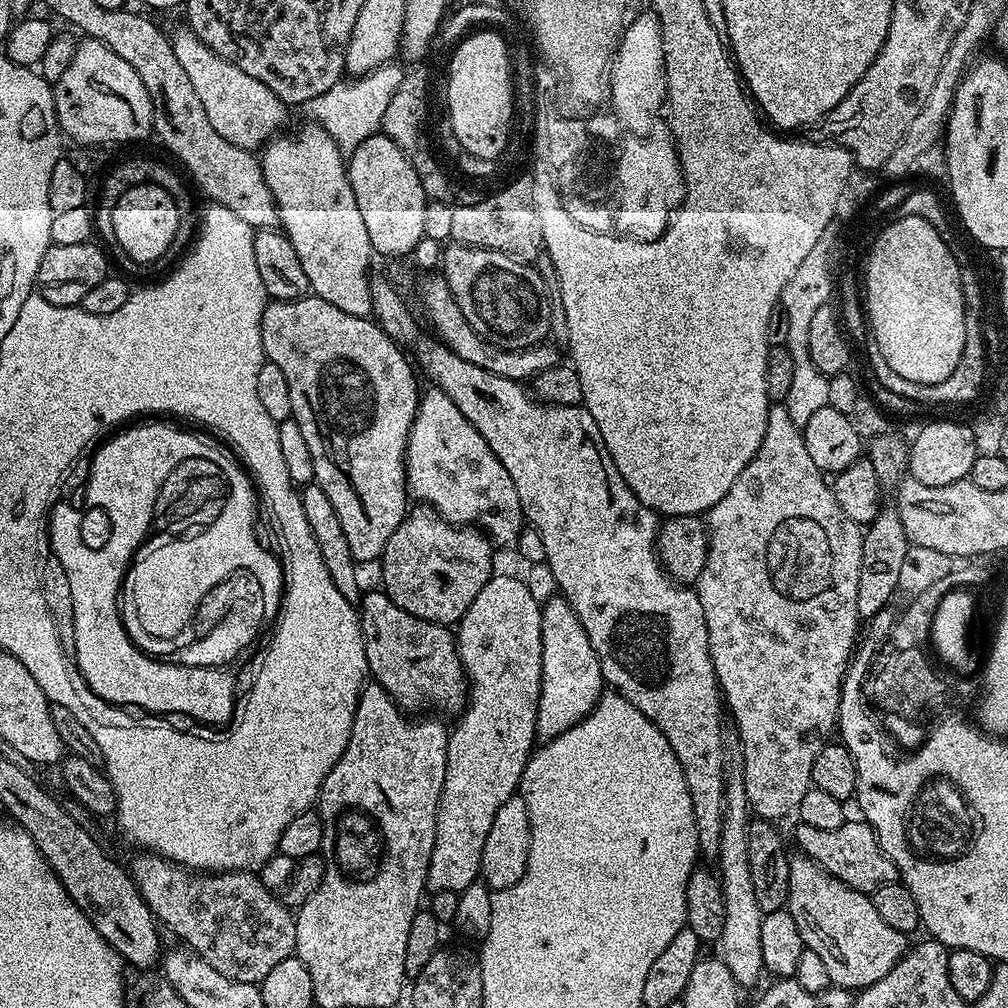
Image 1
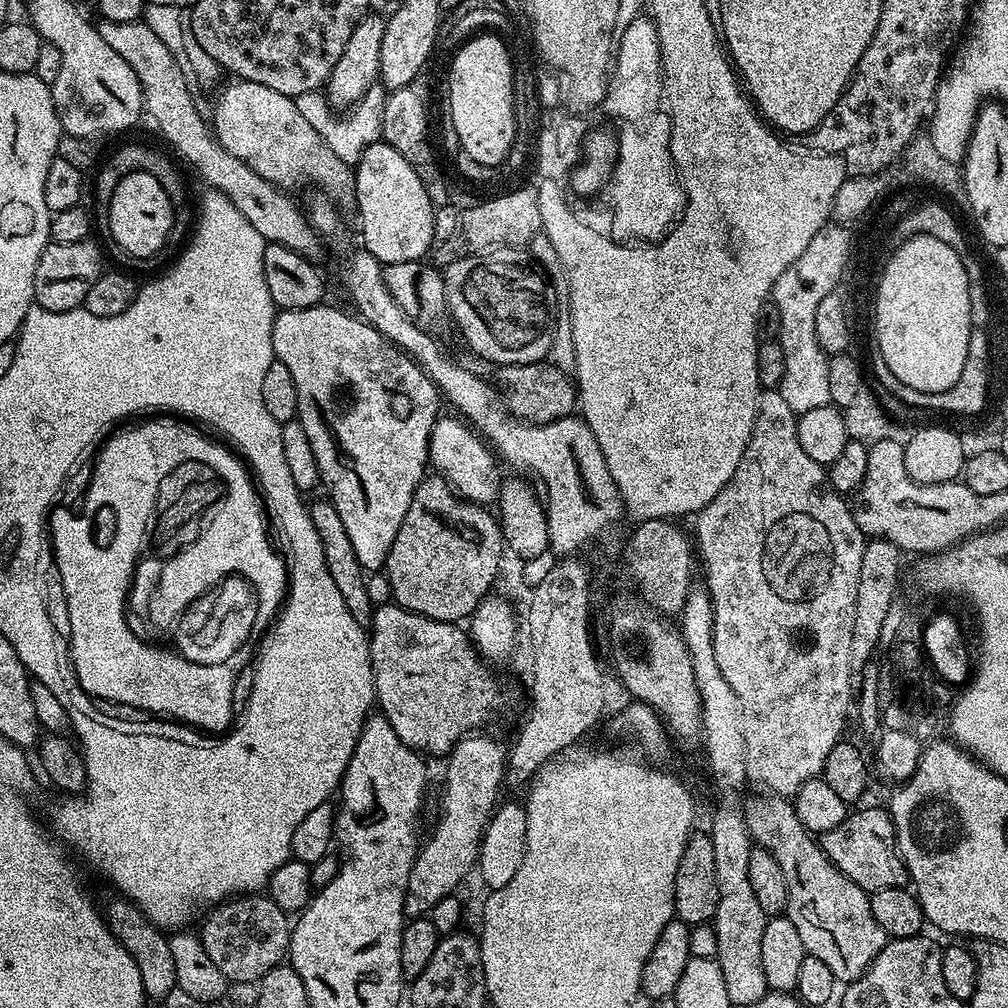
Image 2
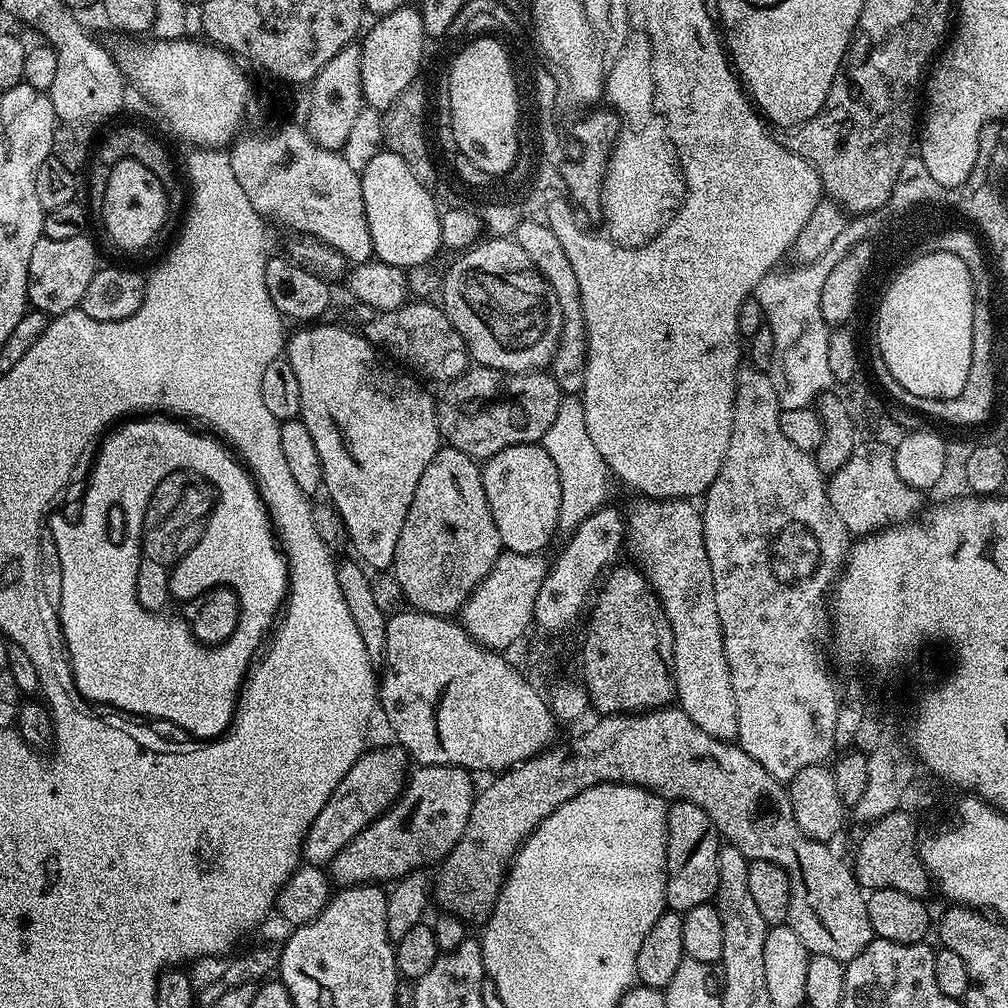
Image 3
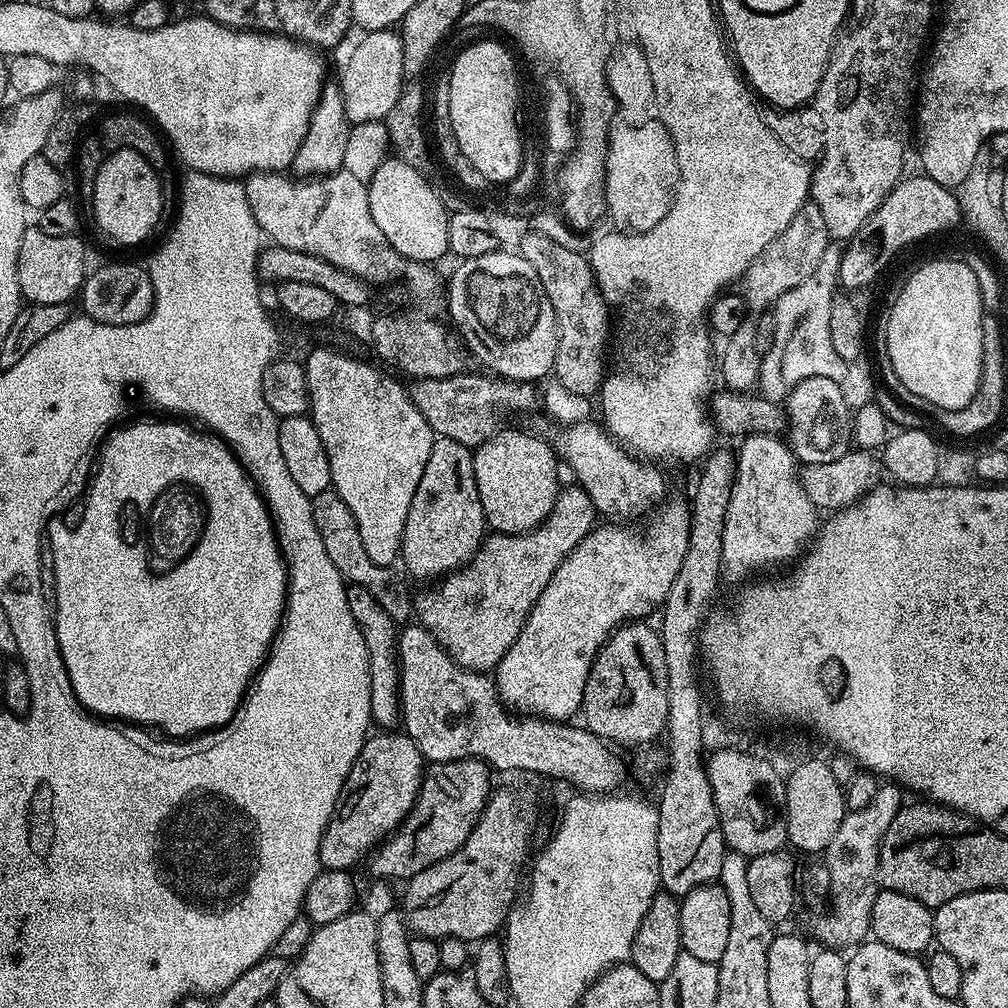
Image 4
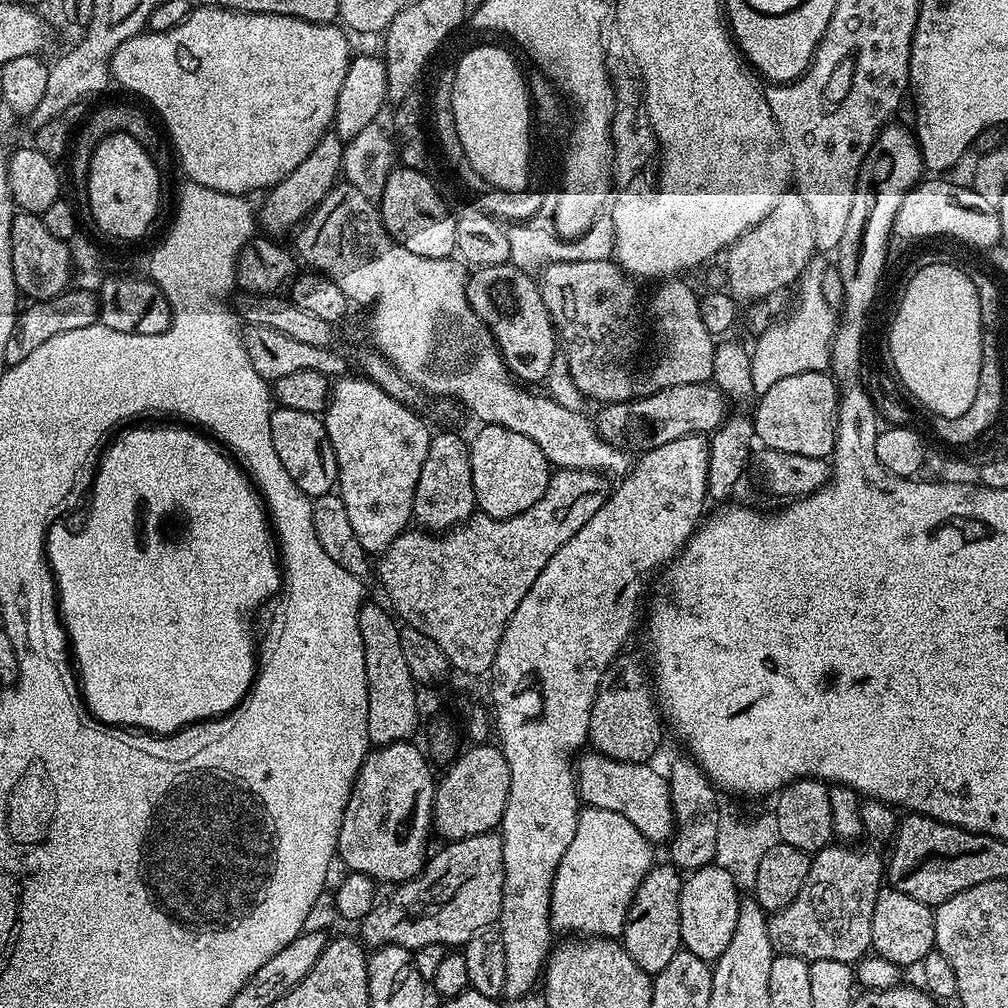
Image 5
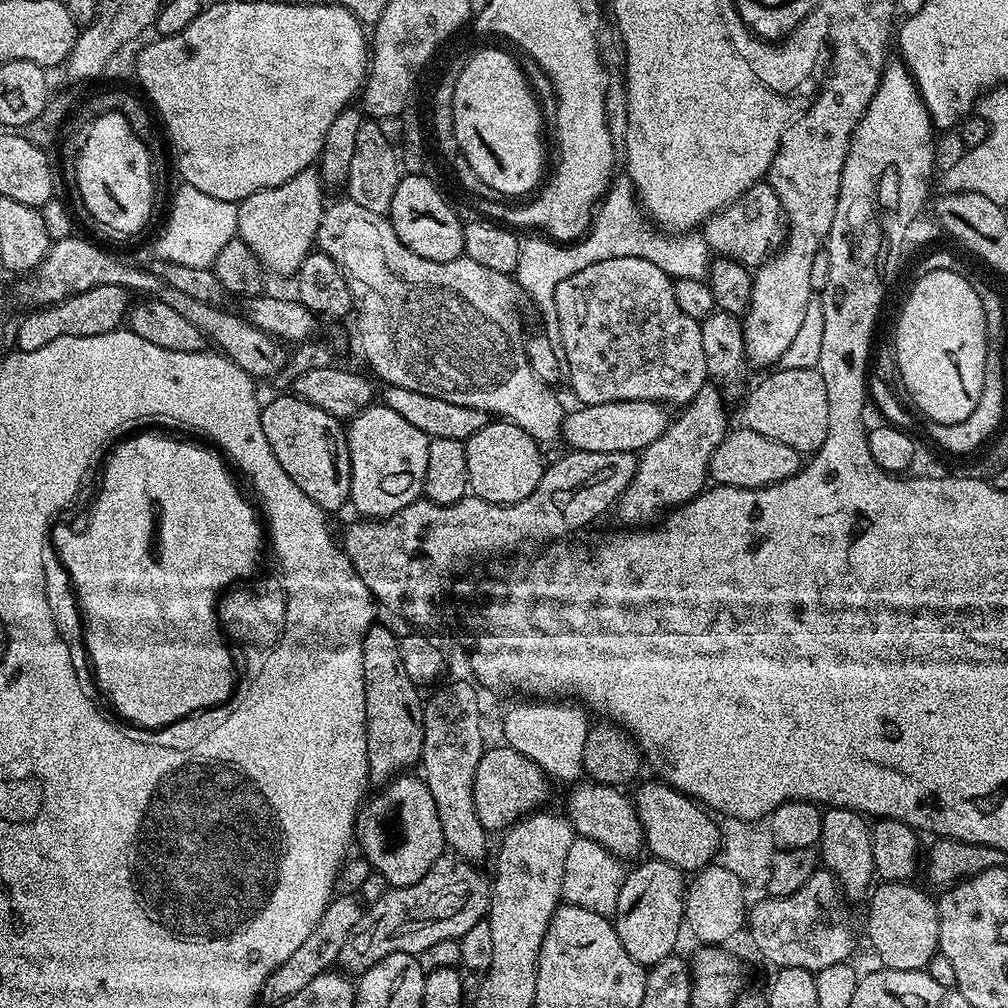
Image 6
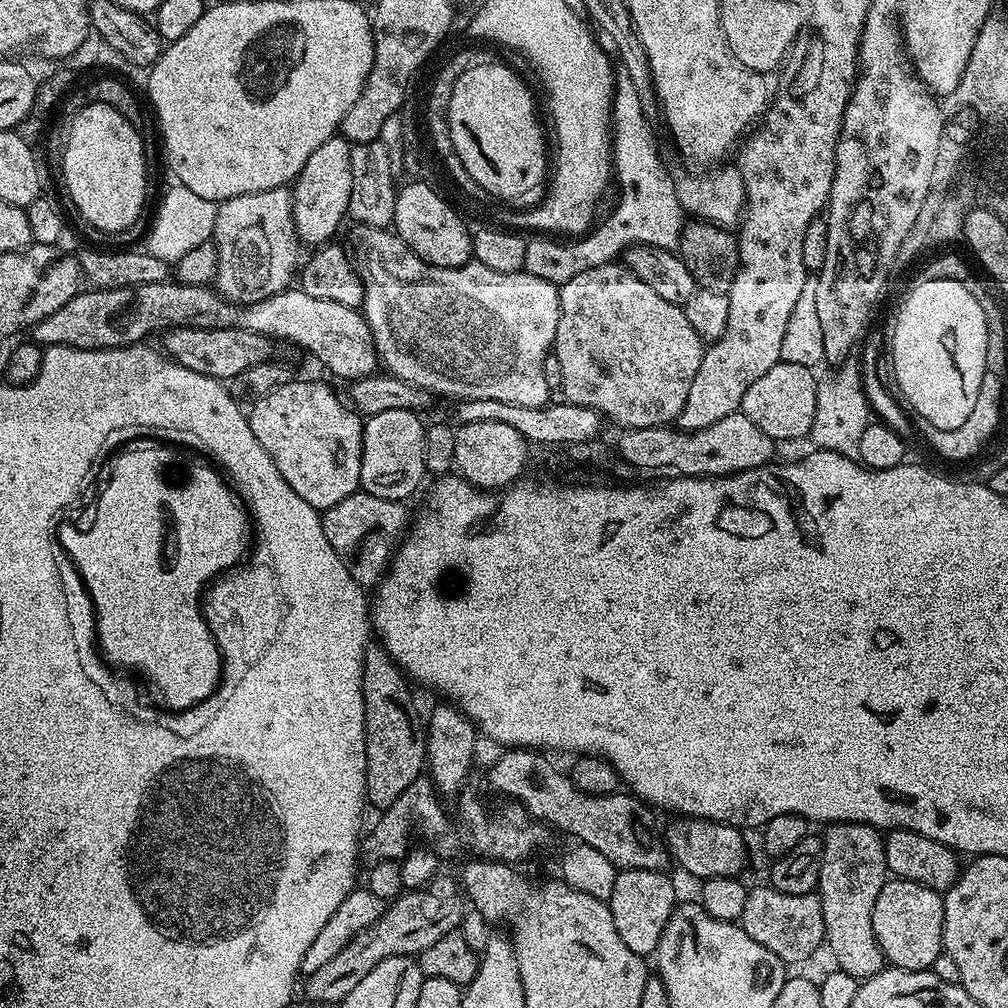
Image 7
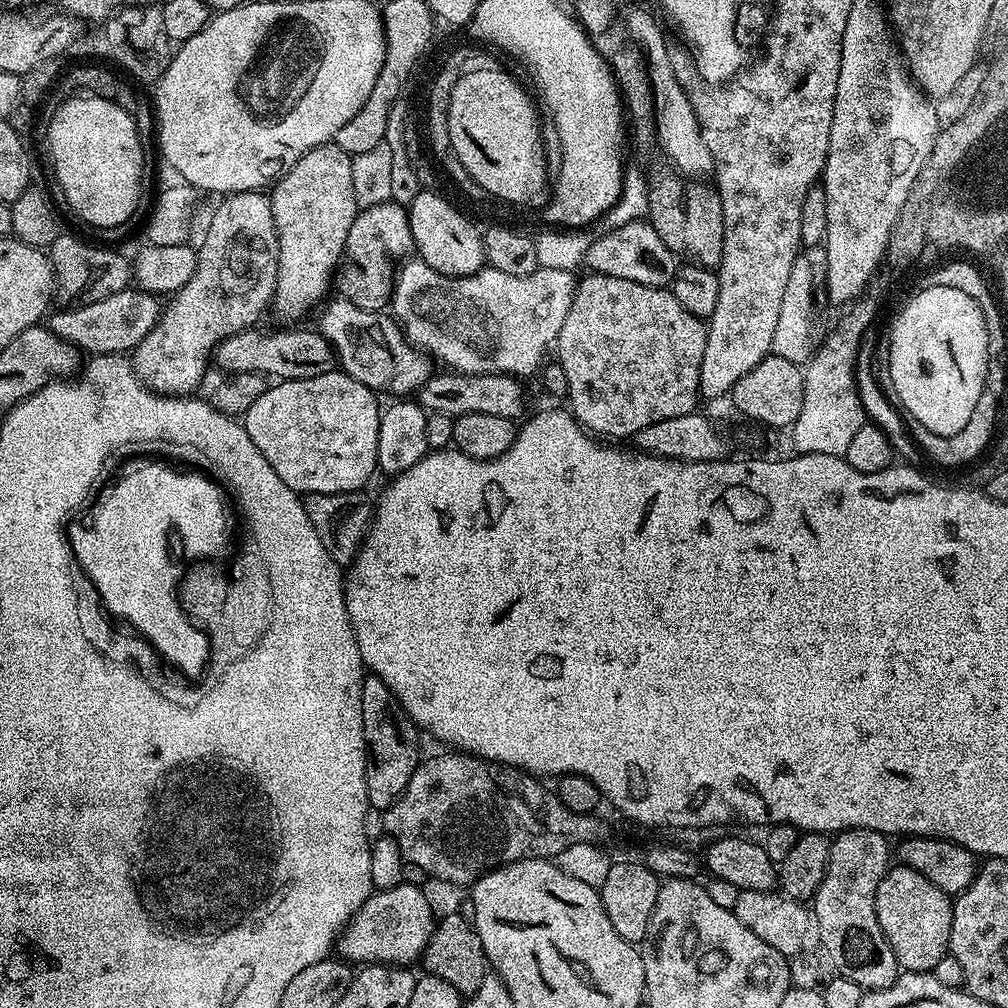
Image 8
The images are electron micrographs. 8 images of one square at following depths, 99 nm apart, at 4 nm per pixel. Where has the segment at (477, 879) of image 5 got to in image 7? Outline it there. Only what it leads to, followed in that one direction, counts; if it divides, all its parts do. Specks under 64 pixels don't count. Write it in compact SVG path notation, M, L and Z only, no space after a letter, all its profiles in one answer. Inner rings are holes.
M437 878L431 884L419 889L408 890L396 897L384 909L384 915L376 919L373 924L366 926L330 962L324 963L319 970L307 973L304 992L316 1004L339 1005L341 1000L382 962L391 956L411 956L426 950L443 935L457 931L461 927L461 920L466 909L462 899L462 888L452 880Z

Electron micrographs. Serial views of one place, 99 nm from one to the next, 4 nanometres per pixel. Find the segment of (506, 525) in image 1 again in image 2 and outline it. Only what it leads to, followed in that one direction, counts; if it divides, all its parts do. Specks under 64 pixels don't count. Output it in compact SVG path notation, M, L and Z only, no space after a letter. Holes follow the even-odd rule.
M437 419L432 427L432 437L428 443L431 467L443 476L463 499L481 506L495 505L502 483L502 475L500 476L499 470L496 469L497 457L490 451L489 445L463 419L444 419Z

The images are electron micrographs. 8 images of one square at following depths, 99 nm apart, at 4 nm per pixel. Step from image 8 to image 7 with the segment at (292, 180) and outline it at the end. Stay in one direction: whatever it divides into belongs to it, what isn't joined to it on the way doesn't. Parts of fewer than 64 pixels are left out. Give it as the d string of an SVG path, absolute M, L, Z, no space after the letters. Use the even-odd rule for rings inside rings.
M337 134L330 137L302 166L291 189L296 234L305 245L324 246L348 216L350 206L350 154L352 145Z

